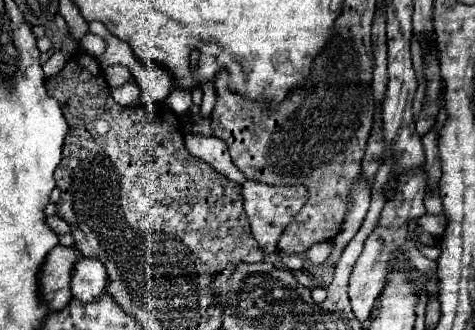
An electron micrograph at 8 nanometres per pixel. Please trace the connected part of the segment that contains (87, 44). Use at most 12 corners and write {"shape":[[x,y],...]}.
{"shape":[[87,33],[80,42],[89,54],[99,57],[106,48],[100,36]]}

